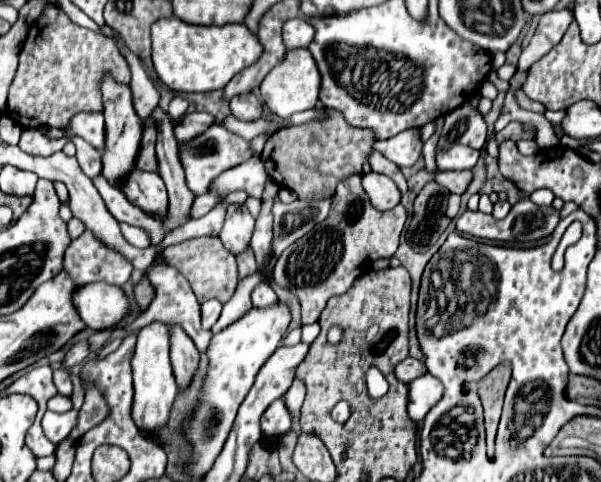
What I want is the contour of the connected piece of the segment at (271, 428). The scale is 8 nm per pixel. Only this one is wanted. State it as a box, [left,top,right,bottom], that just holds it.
[261,400,291,436]

